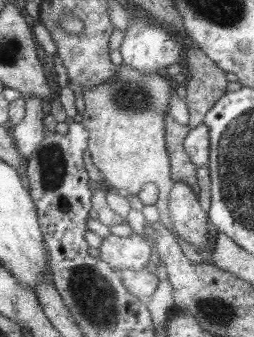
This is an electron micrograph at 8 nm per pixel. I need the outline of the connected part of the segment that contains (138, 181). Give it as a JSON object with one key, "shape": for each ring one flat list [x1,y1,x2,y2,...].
{"shape":[[120,64,118,71,108,81,84,89,82,98,84,107,80,123,88,131,87,149,103,183,109,189,122,188,130,195,138,194,147,183,159,187,159,197,155,202,159,222,173,235,183,256,193,266,202,265,204,256,176,237,170,222,171,215,168,214,168,197,174,188,164,122,170,101,170,84,159,72,142,73,131,66]]}

